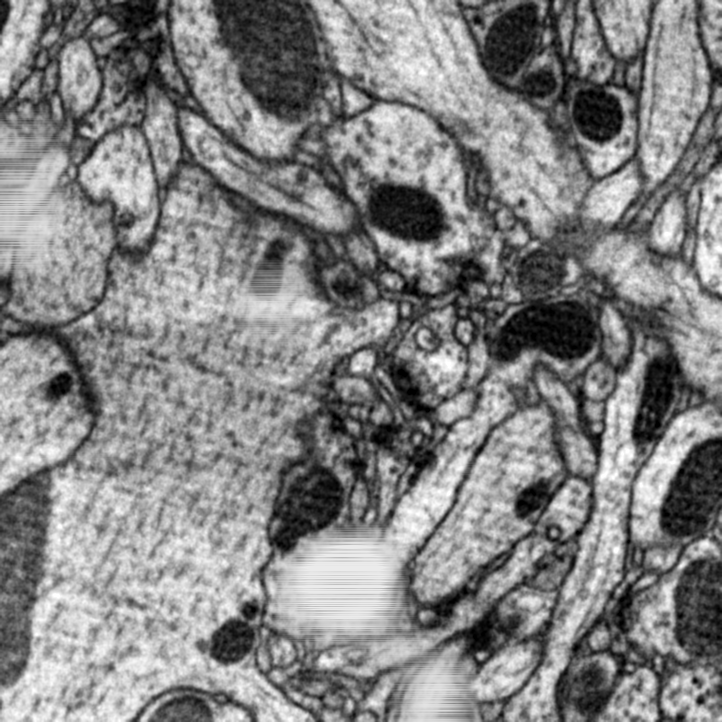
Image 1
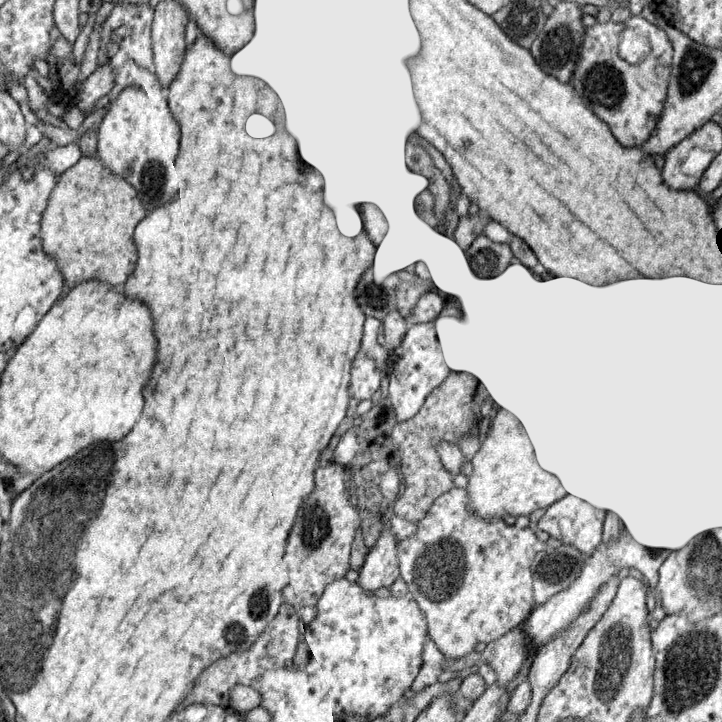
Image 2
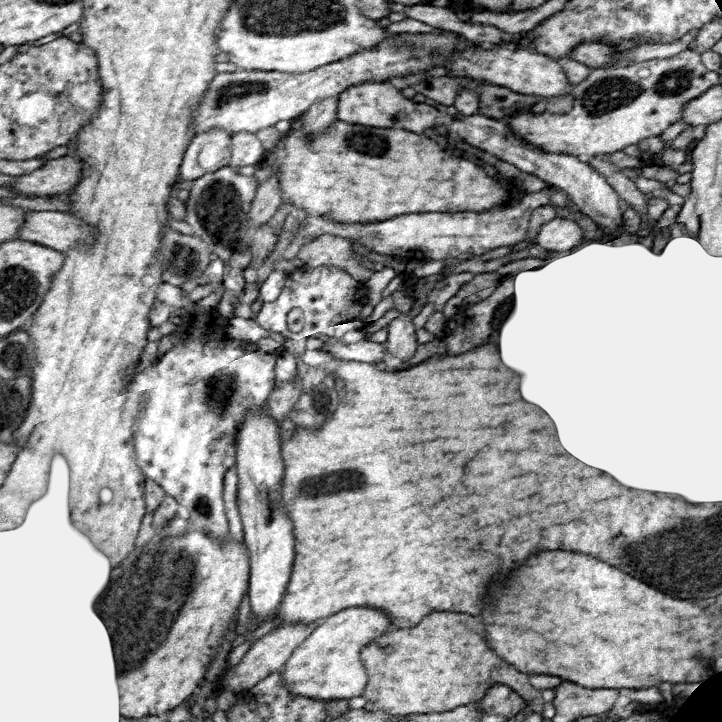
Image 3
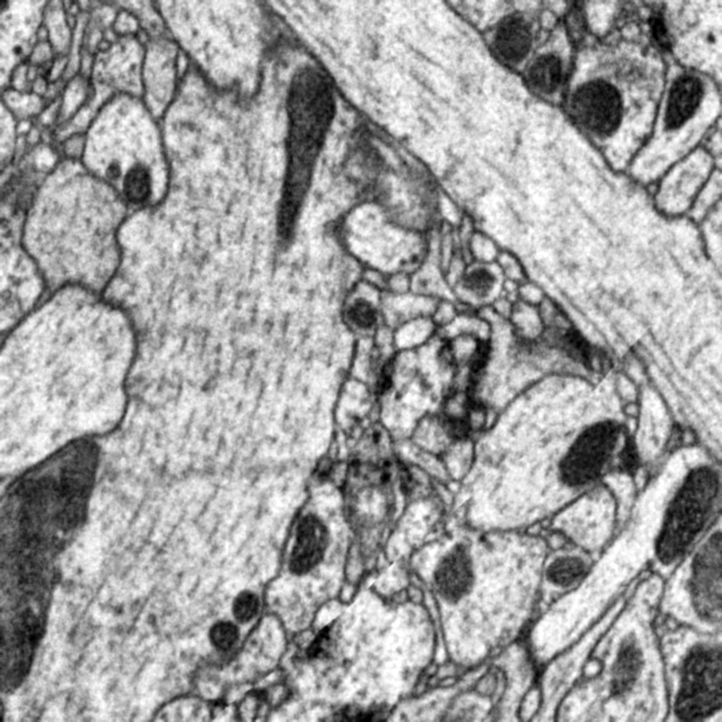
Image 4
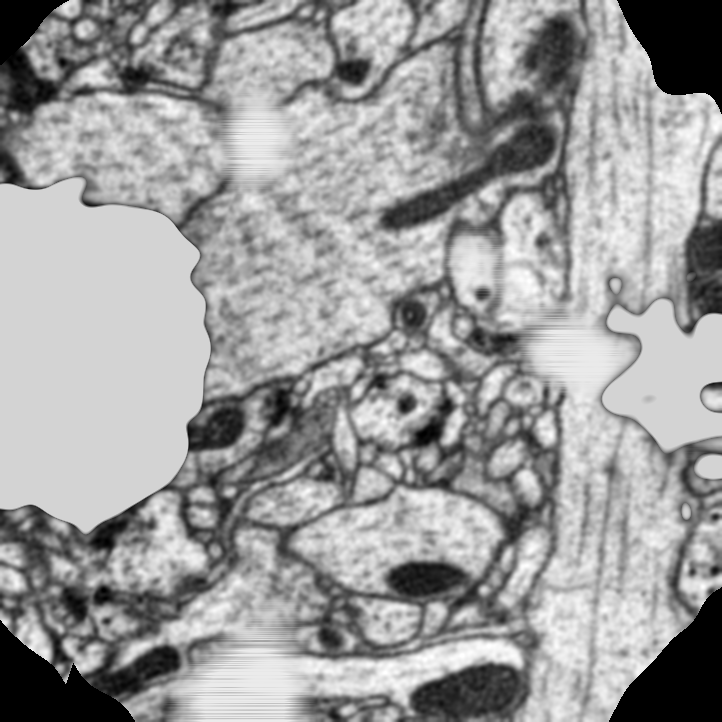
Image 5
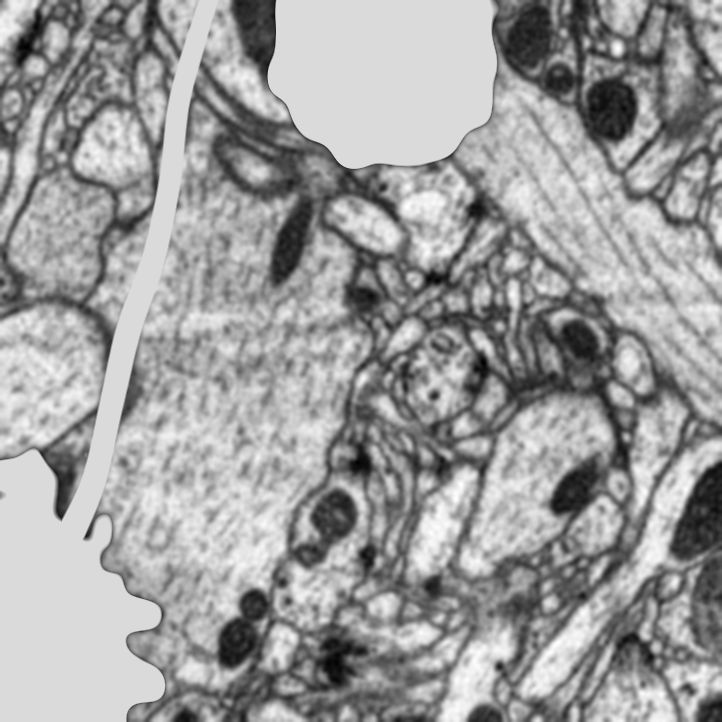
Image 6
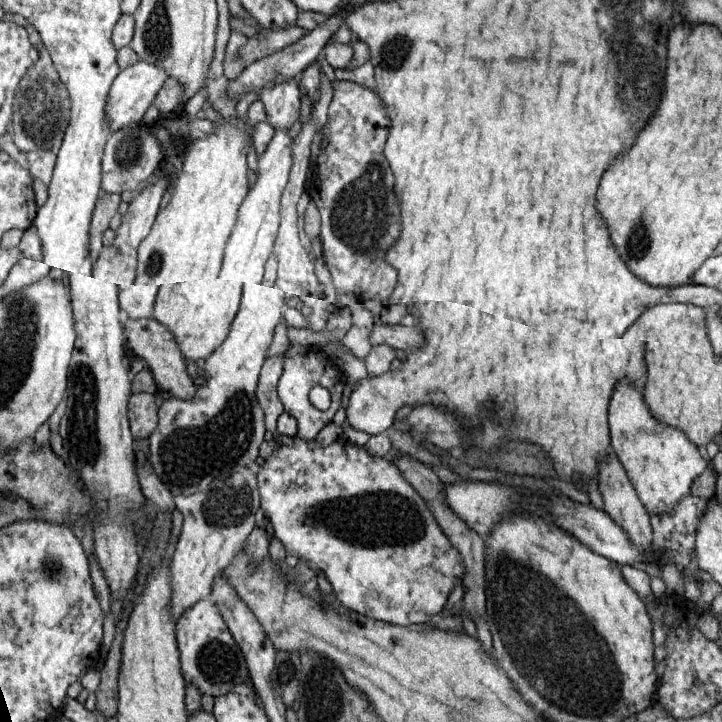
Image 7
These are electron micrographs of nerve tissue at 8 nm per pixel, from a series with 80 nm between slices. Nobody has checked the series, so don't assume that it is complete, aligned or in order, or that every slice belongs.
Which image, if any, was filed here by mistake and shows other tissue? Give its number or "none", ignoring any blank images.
none

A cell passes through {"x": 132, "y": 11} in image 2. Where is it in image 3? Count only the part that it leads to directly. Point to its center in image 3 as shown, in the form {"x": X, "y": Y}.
{"x": 268, "y": 704}

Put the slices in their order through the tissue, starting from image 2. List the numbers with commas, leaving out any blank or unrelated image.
2, 4, 5, 6, 3, 1, 7

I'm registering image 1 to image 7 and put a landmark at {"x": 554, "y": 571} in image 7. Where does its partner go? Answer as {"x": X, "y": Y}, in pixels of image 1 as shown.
{"x": 247, "y": 111}

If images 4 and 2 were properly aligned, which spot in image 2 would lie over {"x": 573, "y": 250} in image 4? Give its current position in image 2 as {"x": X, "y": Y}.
{"x": 579, "y": 228}

